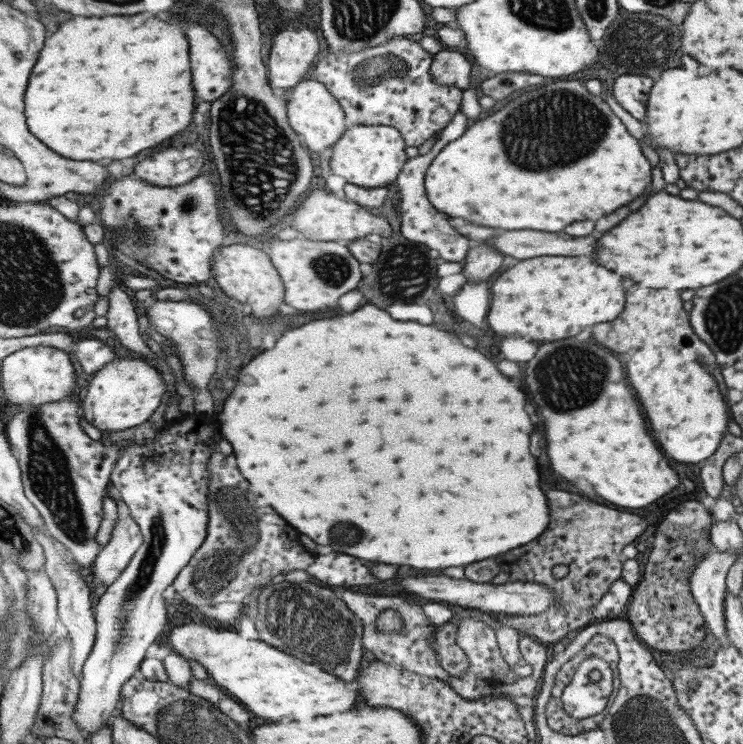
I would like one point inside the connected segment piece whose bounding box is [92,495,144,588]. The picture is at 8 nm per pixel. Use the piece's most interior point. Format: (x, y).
(127, 540)

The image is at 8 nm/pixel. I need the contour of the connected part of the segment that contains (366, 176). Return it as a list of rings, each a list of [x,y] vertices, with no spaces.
[[[353,126],[341,136],[341,140],[333,146],[329,160],[332,173],[339,175],[349,183],[365,188],[379,188],[395,184],[399,174],[403,172],[405,164],[409,162],[407,156],[408,144],[403,133],[394,126]]]

